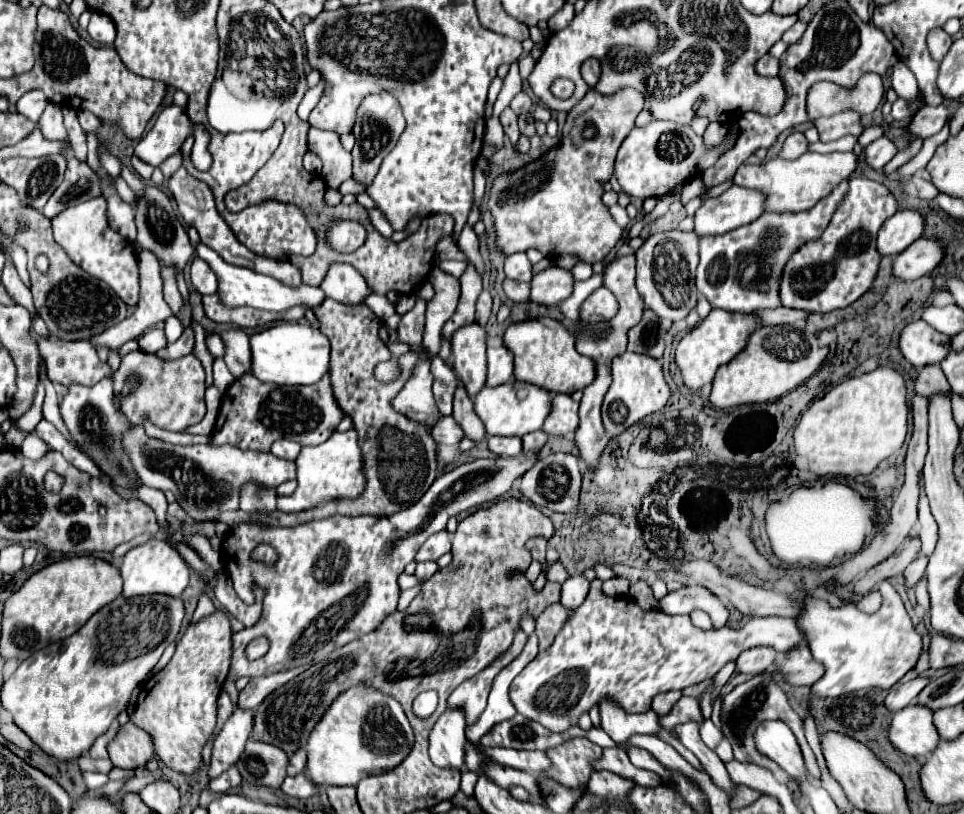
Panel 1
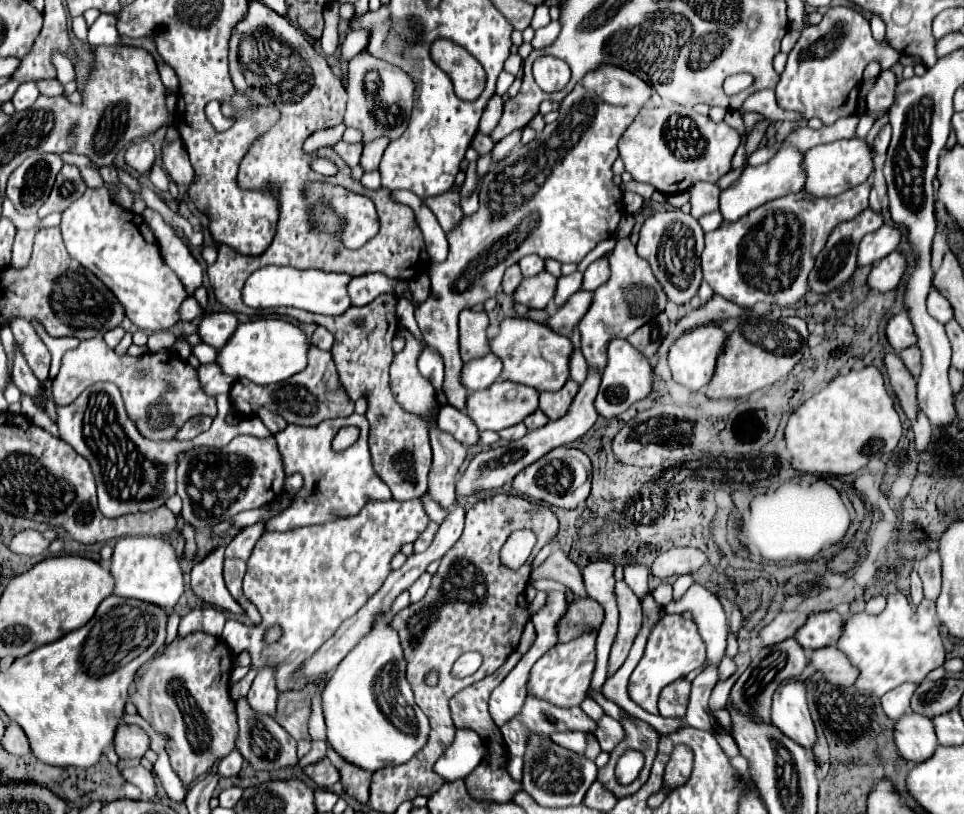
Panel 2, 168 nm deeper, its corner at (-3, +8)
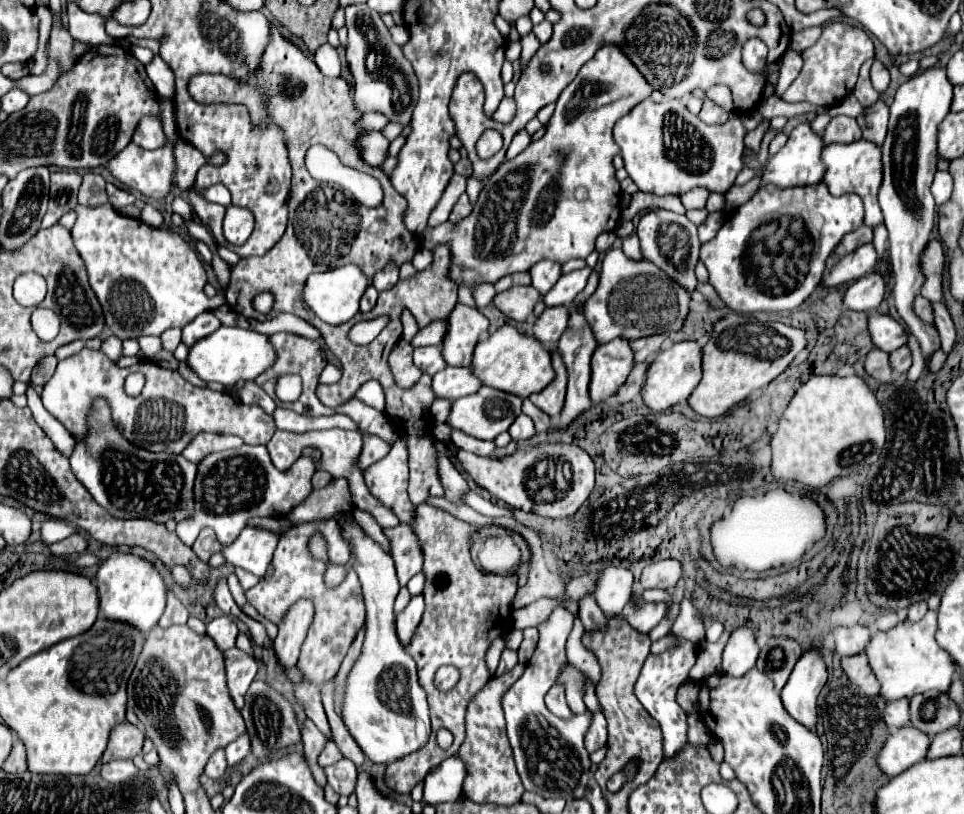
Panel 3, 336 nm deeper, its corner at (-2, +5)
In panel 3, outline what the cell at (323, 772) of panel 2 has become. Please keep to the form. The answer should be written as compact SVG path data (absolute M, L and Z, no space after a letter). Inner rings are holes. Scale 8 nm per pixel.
M337 761L335 765L325 767L327 783L339 793L339 795L351 795L357 783L357 769L351 761Z

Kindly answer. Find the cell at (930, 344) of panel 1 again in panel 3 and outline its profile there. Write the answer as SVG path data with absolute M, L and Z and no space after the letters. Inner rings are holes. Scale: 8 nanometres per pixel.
M871 313L869 315L869 333L875 343L875 347L883 349L885 353L891 353L903 345L907 345L907 333L903 325L893 319L891 315Z

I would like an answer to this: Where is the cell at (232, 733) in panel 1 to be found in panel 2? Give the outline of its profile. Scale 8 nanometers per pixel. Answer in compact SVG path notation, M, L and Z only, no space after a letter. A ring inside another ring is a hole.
M266 664L258 670L258 676L248 692L248 702L254 710L274 714L276 710L276 664Z

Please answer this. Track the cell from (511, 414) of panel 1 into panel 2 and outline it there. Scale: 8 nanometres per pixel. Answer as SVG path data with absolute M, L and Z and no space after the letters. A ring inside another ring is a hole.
M496 380L490 388L472 392L466 400L466 414L478 426L480 432L484 432L484 430L500 432L508 426L514 426L514 424L522 422L536 408L538 408L538 390L534 390L530 386L524 386L524 384L508 382L508 380Z

